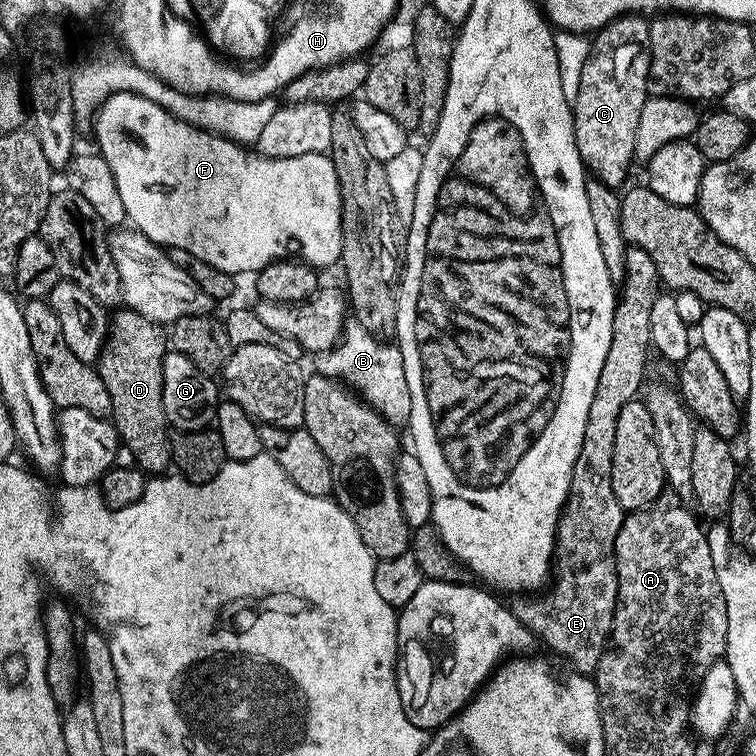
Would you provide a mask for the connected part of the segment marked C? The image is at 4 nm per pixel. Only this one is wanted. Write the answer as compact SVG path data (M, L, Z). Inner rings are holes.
M629 14L610 21L606 27L595 33L591 41L591 52L582 67L577 97L571 103L578 154L584 159L585 169L608 188L619 189L620 183L628 176L628 167L634 164L638 118L642 118L642 106L650 95L652 47L648 25L649 21L643 15Z

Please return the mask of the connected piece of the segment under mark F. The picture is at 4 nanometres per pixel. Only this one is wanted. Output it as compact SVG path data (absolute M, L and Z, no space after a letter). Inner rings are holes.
M116 92L107 96L94 113L96 120L96 144L99 155L108 163L110 174L114 174L114 182L118 186L118 198L122 198L122 206L127 223L141 232L147 240L153 240L165 250L177 248L194 254L194 258L202 258L202 262L210 262L218 270L226 270L233 274L249 272L255 274L275 260L299 258L303 263L317 270L328 268L340 260L340 249L344 246L342 238L342 198L338 186L338 174L334 174L334 162L331 155L323 152L298 154L298 158L270 158L262 156L255 150L249 150L243 144L235 144L221 136L210 134L201 128L182 122L174 114L170 114L162 106L150 102L150 98L142 98L137 92Z

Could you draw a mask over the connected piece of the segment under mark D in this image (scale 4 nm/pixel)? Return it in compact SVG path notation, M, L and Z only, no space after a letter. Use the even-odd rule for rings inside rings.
M127 306L121 307L115 315L108 325L108 338L98 361L102 382L106 390L110 390L110 419L116 425L121 445L128 447L129 454L136 459L133 460L135 467L145 474L160 474L167 469L164 467L172 464L172 447L168 444L170 425L162 406L164 357L170 345L165 329L150 318Z

